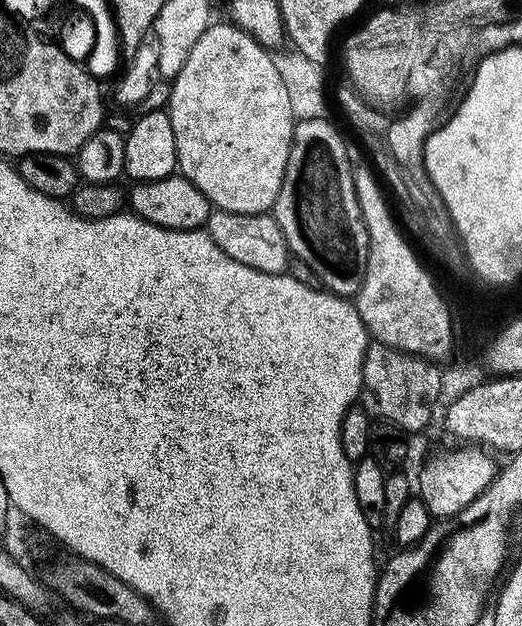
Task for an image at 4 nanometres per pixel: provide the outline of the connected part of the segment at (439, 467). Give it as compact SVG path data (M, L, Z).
M452 446L449 452L436 452L424 465L420 468L420 484L418 480L418 499L424 503L426 510L430 510L430 514L434 518L443 518L454 516L460 511L466 509L466 506L474 502L476 498L496 477L498 464L492 461L493 453L485 450L480 446Z

